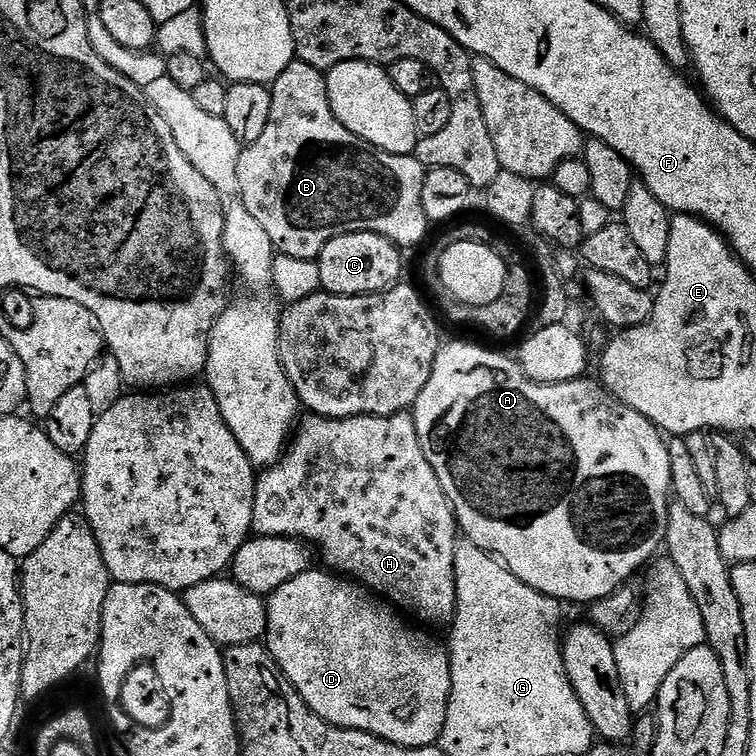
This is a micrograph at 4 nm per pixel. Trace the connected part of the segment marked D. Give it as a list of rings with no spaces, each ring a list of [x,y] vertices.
[[[309,570],[298,574],[298,578],[290,578],[286,586],[278,586],[271,596],[267,597],[268,605],[268,630],[266,633],[266,647],[278,662],[278,666],[284,671],[284,677],[298,690],[298,694],[322,718],[327,724],[334,724],[338,728],[353,728],[359,732],[369,732],[378,738],[382,738],[391,744],[397,744],[403,748],[431,748],[439,741],[442,734],[442,726],[446,726],[446,710],[450,702],[450,658],[448,649],[431,636],[431,631],[409,622],[399,611],[394,610],[393,605],[385,602],[381,597],[371,593],[367,588],[345,578],[339,574],[333,574],[328,570]]]

